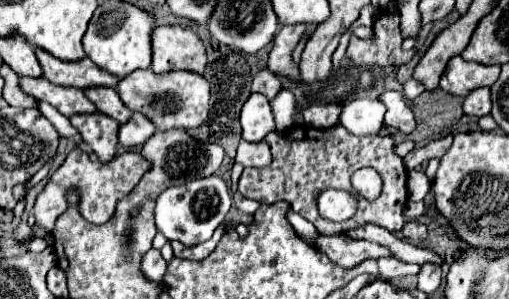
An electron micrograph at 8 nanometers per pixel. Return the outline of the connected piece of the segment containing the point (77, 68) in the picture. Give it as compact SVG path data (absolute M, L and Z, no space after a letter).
M35 50L35 54L41 62L43 76L57 86L69 86L69 88L79 88L79 90L89 90L95 86L117 88L117 84L121 80L121 78L101 70L89 58L69 64L69 62L59 62L55 56L49 56L47 52L41 52L41 50Z

